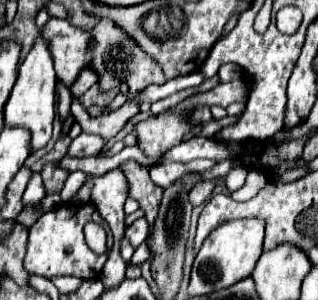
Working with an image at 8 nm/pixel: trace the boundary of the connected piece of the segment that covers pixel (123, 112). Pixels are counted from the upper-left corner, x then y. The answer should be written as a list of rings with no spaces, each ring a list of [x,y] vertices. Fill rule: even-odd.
[[[72,102],[72,116],[80,122],[82,126],[82,132],[88,132],[88,134],[96,134],[104,140],[110,140],[112,136],[116,136],[116,132],[138,112],[138,104],[134,102],[124,102],[118,110],[110,112],[108,116],[100,116],[100,118],[92,118],[86,114],[86,110],[82,108],[82,104],[78,102]]]

